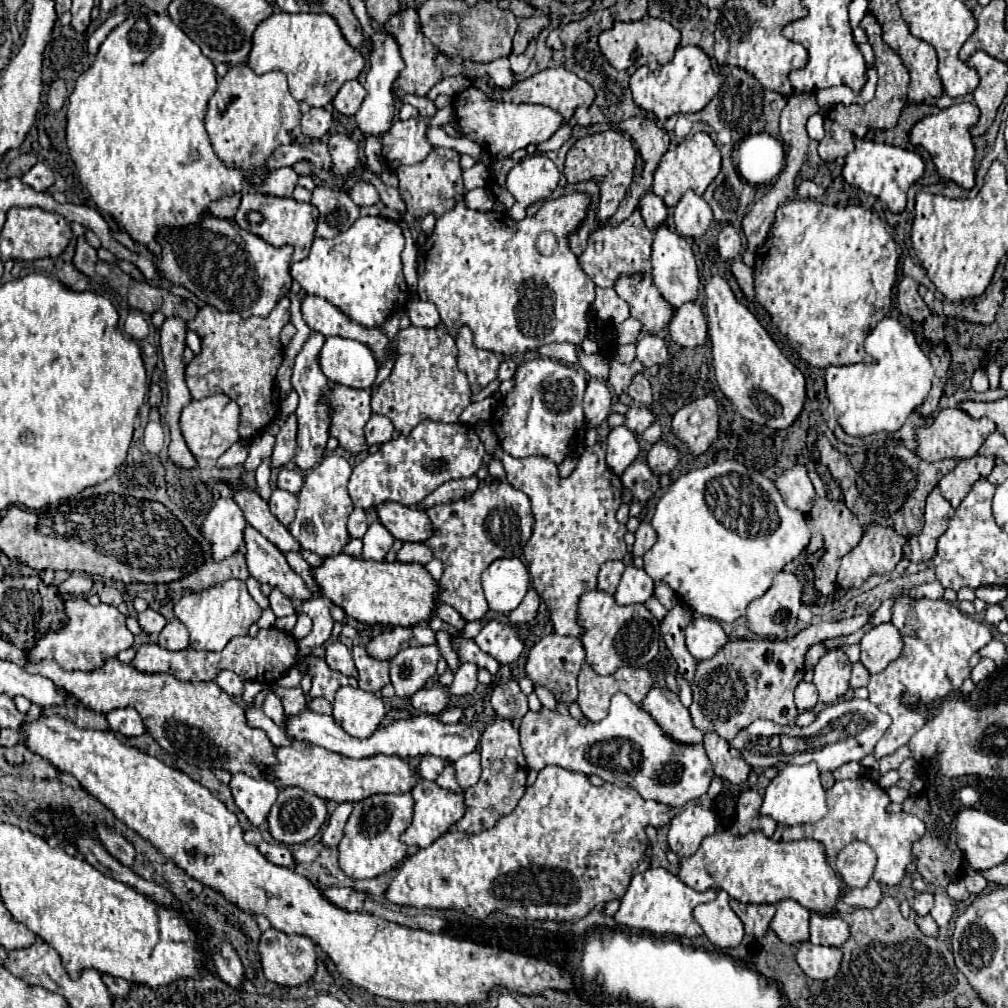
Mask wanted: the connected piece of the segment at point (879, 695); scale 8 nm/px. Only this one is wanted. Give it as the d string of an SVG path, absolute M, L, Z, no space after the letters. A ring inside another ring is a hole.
M908 590L894 596L890 622L898 628L904 640L904 650L900 658L890 662L880 674L870 676L868 700L892 718L890 728L884 732L872 752L876 760L904 746L914 736L914 732L924 726L934 702L946 698L952 692L958 692L962 682L970 676L970 656L994 638L986 624L976 622L968 614L960 612L956 604L950 604L944 598L912 598ZM902 694L916 694L919 703L915 706L904 706Z

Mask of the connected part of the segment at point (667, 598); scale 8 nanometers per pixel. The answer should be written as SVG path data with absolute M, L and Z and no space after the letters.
M658 582L656 588L654 588L654 596L660 600L660 604L666 608L666 610L672 610L676 604L678 604L678 598L674 594L674 590L664 584L664 582Z

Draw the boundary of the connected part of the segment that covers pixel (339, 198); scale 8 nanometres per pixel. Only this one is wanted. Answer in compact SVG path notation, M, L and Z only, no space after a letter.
M316 186L312 192L312 204L320 210L316 228L316 236L320 238L338 236L360 218L360 208L352 198L332 186Z

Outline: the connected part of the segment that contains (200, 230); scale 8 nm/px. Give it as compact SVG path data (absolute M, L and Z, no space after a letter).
M204 214L200 222L172 228L162 236L158 234L156 240L162 248L160 258L156 258L158 272L220 312L240 312L242 318L266 316L290 292L290 246L270 246L256 234L238 228L234 220Z

